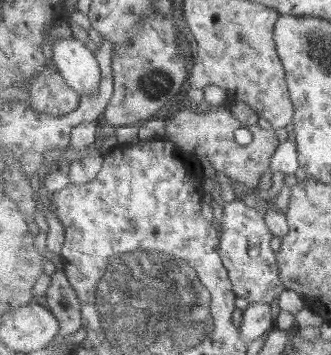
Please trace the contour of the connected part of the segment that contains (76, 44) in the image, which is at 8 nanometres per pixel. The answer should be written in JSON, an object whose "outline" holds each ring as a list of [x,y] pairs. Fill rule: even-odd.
{"outline":[[[73,37],[57,39],[51,46],[51,52],[51,58],[59,67],[65,81],[75,88],[81,97],[96,94],[100,90],[103,79],[100,60],[85,43]]]}

